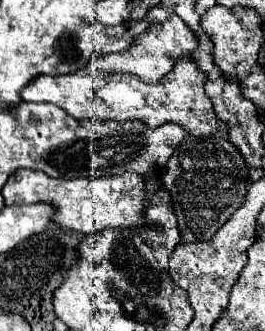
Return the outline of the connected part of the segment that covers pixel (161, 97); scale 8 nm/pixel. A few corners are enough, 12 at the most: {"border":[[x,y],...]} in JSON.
{"border":[[192,63],[156,85],[92,65],[34,77],[22,101],[74,119],[226,131]]}

